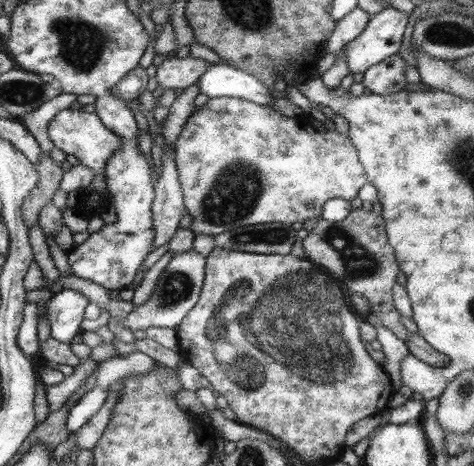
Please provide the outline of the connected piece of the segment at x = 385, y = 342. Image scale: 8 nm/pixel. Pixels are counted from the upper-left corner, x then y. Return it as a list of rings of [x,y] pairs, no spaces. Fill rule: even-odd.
[[[372,323],[372,326],[376,330],[375,340],[380,344],[380,350],[386,358],[384,370],[388,372],[388,377],[391,377],[392,383],[399,385],[401,383],[399,365],[400,361],[409,353],[407,345],[384,325],[374,325]]]

